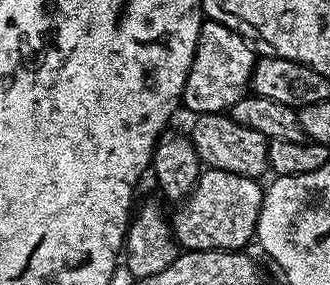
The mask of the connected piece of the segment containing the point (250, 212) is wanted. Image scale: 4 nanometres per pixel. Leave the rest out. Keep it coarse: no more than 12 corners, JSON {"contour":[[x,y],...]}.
{"contour":[[215,170],[174,216],[184,250],[247,249],[264,188]]}

